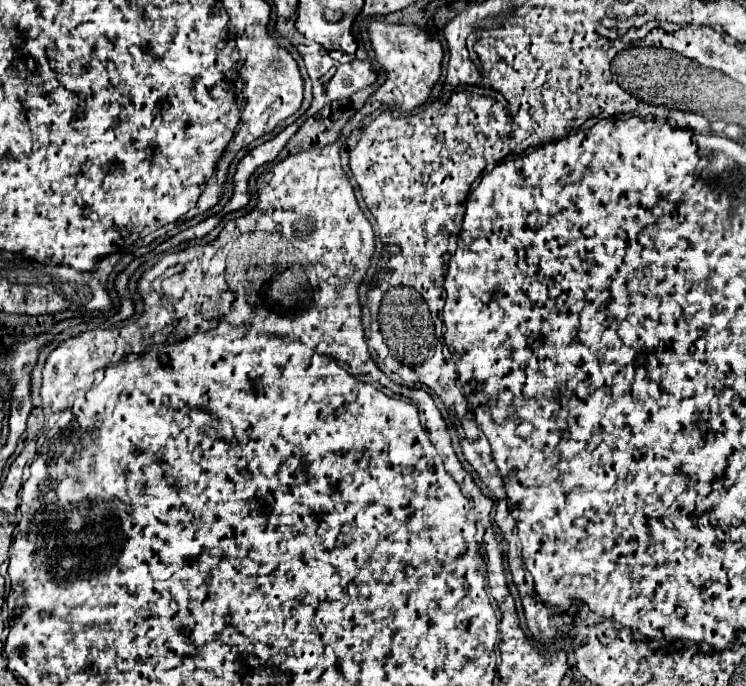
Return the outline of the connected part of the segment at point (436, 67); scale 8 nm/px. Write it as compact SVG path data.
M372 22L370 42L378 64L386 70L386 82L376 90L374 98L380 106L396 106L396 110L414 110L422 106L440 78L440 64L444 58L442 44L418 24L390 24Z

